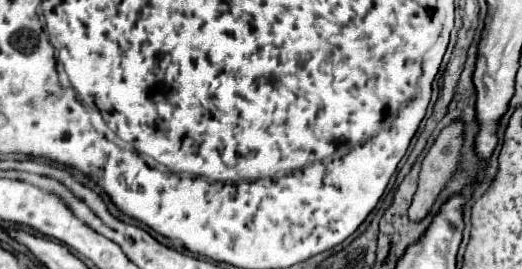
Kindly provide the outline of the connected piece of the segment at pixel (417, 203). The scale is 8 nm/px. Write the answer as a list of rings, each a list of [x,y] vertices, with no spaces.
[[[452,123],[446,127],[440,137],[434,141],[432,149],[422,161],[420,183],[410,205],[410,219],[420,221],[430,211],[442,187],[448,183],[458,163],[458,149],[462,145],[462,125]]]

